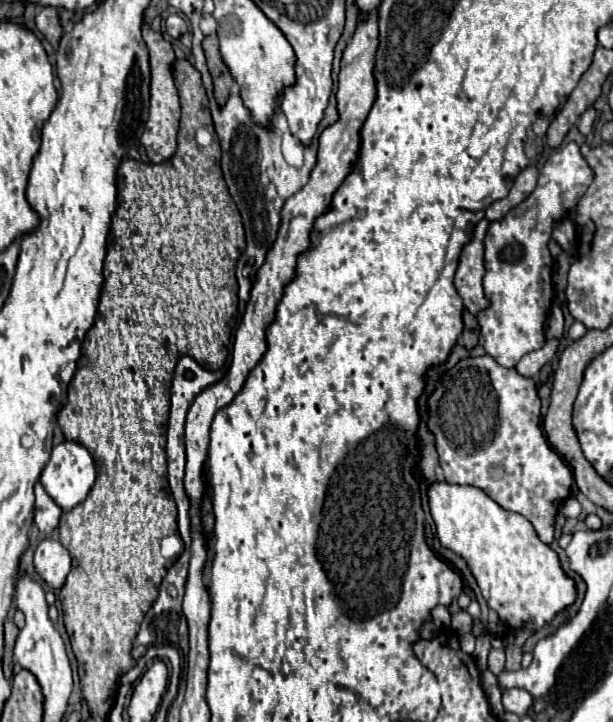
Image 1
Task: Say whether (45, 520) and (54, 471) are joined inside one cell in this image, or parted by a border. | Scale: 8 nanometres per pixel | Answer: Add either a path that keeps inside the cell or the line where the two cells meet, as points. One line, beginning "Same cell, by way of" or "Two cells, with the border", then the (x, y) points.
Two cells, with the border (39, 481), (43, 484), (45, 491), (53, 498), (53, 501), (64, 512)

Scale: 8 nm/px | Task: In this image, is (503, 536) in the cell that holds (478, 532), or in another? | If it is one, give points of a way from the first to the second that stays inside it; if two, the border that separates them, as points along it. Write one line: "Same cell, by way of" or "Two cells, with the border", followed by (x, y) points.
Same cell, by way of (490, 537)

